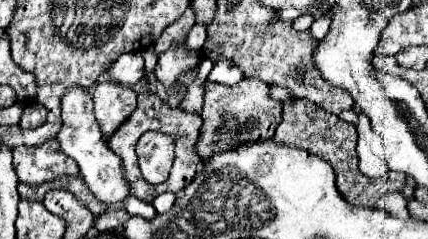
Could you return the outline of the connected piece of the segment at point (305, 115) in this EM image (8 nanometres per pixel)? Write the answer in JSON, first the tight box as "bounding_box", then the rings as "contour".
{"bounding_box":[273,100,405,208],"contour":[[[293,100],[293,104],[283,106],[283,120],[277,126],[277,132],[273,136],[275,144],[285,144],[285,146],[297,146],[303,150],[309,150],[323,160],[327,160],[337,176],[337,190],[343,194],[343,198],[355,206],[367,206],[367,208],[377,208],[377,200],[387,194],[401,190],[405,184],[405,174],[397,171],[389,171],[383,178],[367,178],[359,172],[357,168],[357,130],[353,124],[347,124],[339,120],[335,114],[323,112],[317,104],[311,104],[309,100]]]}

